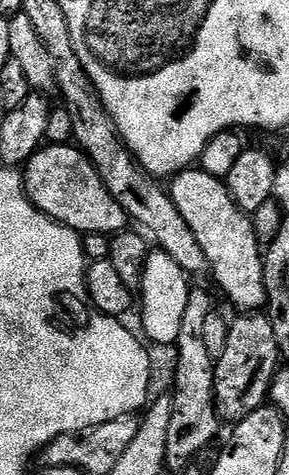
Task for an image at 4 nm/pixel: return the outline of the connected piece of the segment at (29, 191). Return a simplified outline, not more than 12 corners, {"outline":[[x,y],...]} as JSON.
{"outline":[[47,143],[24,165],[34,207],[113,237],[128,217],[86,153]]}

